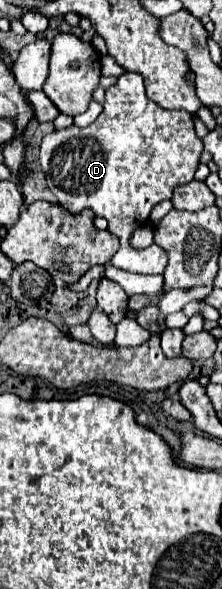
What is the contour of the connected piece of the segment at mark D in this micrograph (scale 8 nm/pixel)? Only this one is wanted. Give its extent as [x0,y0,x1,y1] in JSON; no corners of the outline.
[41,72,203,274]

